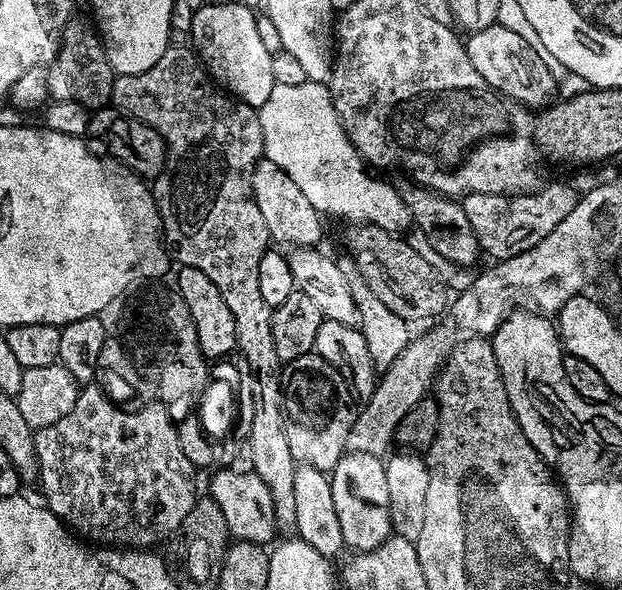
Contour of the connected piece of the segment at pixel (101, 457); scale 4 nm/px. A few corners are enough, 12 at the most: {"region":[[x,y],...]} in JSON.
{"region":[[90,383],[34,432],[47,508],[145,551],[195,500],[165,405]]}

